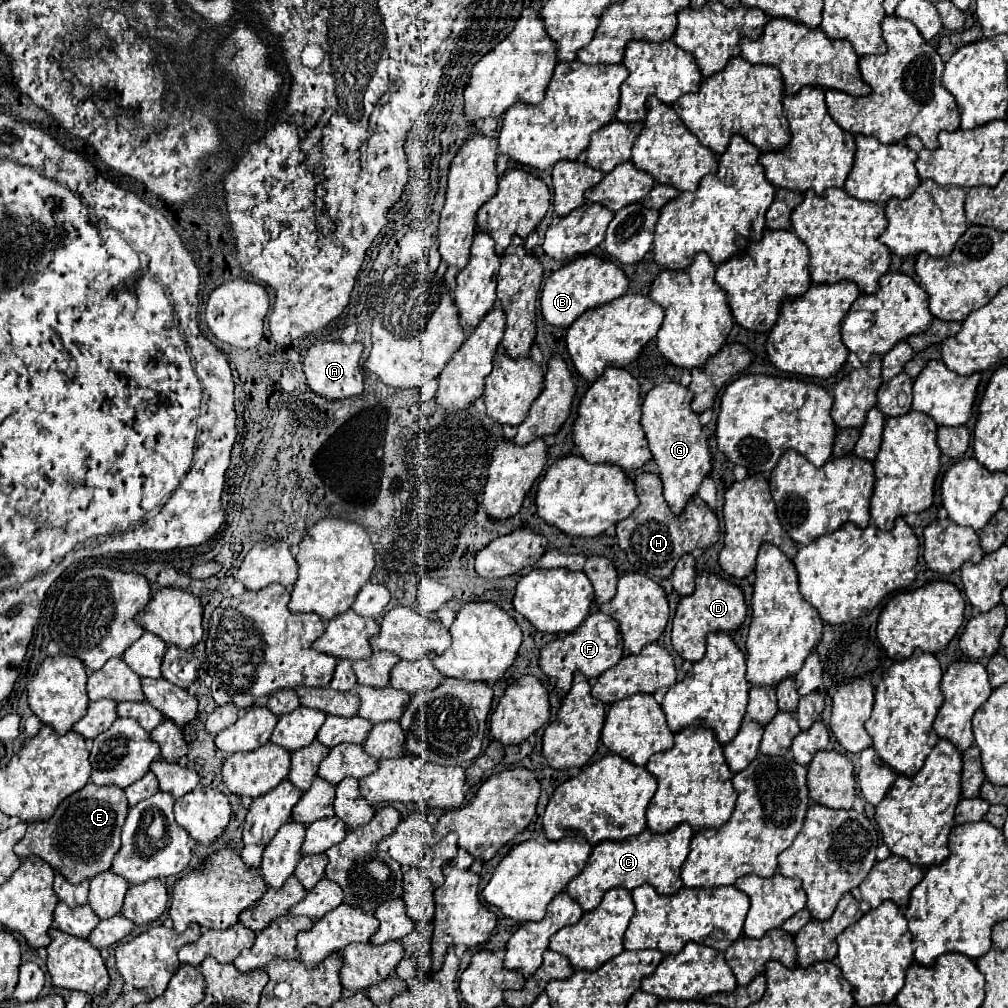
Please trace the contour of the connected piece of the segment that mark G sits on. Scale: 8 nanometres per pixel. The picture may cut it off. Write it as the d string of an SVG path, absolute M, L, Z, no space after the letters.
M660 383L644 397L642 405L642 427L654 461L660 467L664 497L676 515L684 511L688 501L698 493L704 477L708 477L712 471L712 453L708 449L708 439L704 437L698 415L692 411L690 403L692 393L680 383Z

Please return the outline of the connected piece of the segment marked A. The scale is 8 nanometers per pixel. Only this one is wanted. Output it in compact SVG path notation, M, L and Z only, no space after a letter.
M328 341L328 343L318 343L314 347L308 349L306 357L304 357L304 375L306 375L306 383L308 387L328 399L328 401L336 401L336 399L348 399L348 397L358 397L364 389L364 377L362 377L362 369L358 365L360 355L362 355L362 343L342 343L342 341Z

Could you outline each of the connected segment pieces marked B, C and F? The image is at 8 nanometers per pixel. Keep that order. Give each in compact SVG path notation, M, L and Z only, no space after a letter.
M582 255L570 261L568 265L560 267L546 279L540 295L540 307L542 307L540 311L550 325L570 327L582 313L618 299L620 295L626 293L626 289L628 289L628 279L616 263L600 259L596 255Z
M678 825L676 829L672 829L668 833L660 833L660 835L646 829L644 833L640 833L636 837L628 837L624 841L602 841L600 845L596 845L592 849L592 855L590 855L586 867L582 869L582 873L568 883L566 893L584 911L596 909L600 905L604 893L612 887L622 887L622 889L632 891L644 883L648 883L660 895L672 895L682 887L680 869L688 857L688 851L690 851L688 845L690 845L692 835L694 835L694 831L690 825Z
M596 612L580 625L578 631L568 633L564 637L558 637L558 639L554 639L548 645L542 647L542 651L540 651L540 669L546 677L554 677L556 685L562 691L568 691L576 671L584 673L588 679L596 679L604 671L612 669L622 659L620 643L622 643L622 638L616 621L610 615Z

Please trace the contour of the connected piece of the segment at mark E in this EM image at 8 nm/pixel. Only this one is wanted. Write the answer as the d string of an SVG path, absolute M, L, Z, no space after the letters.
M88 783L84 789L74 793L70 799L66 799L54 811L54 815L48 821L28 823L28 831L26 831L24 839L20 843L16 843L14 853L20 859L24 859L28 855L36 855L42 861L46 861L48 865L52 865L56 871L60 871L68 883L78 885L78 883L92 879L98 873L104 873L110 869L110 863L112 863L116 851L120 849L120 831L122 831L126 813L128 813L128 801L126 801L126 795L122 789L118 789L118 787L96 787L96 785Z

